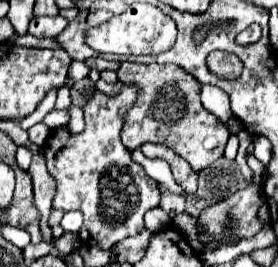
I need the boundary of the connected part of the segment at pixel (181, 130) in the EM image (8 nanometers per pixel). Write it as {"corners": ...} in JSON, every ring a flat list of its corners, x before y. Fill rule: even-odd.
{"corners":[[121,63,117,77,121,83,135,83,141,89,137,103,127,111,121,139,127,149,137,149,141,143,165,143,177,155,181,155,195,171,211,165,223,155,227,145,227,127,211,115,199,99,201,83,185,73,179,65,143,65,143,63]]}

